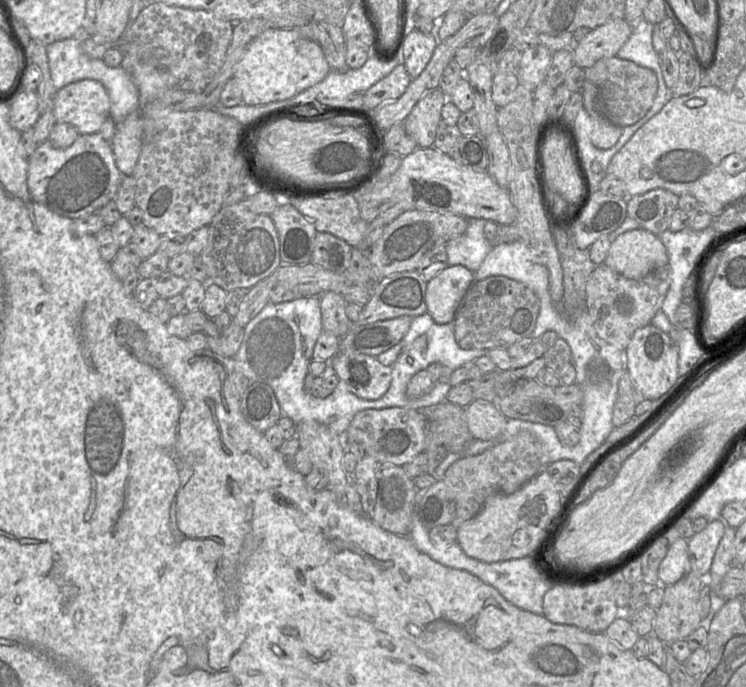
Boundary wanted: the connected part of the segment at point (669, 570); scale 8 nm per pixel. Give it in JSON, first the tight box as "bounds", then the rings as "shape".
{"bounds":[658,538,691,586],"shape":[[[678,538],[669,546],[667,555],[662,560],[658,576],[663,586],[678,582],[691,572],[691,562],[688,552],[688,539]]]}

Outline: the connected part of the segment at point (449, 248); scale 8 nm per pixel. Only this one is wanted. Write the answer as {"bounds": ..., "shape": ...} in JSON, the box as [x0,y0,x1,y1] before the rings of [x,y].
{"bounds":[446,219,491,272],"shape":[[[469,219],[463,235],[446,243],[447,264],[462,265],[476,272],[490,252],[491,243],[484,235],[484,219]]]}

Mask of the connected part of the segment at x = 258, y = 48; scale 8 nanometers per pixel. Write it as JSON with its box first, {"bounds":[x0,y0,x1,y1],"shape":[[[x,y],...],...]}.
{"bounds":[233,29,331,105],"shape":[[[268,29],[248,45],[236,64],[233,77],[241,89],[242,102],[247,105],[261,105],[292,98],[321,82],[331,70],[322,48],[316,41],[305,37],[297,29]]]}

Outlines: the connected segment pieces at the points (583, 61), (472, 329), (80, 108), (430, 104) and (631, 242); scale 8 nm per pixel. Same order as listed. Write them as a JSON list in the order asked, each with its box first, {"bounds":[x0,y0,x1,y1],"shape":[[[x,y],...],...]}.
[{"bounds":[573,18,632,69],"shape":[[[625,18],[614,19],[592,29],[573,50],[574,65],[586,69],[604,58],[616,56],[632,31],[632,24]]]},{"bounds":[453,276,539,349],"shape":[[[490,276],[474,281],[463,297],[453,320],[455,340],[463,349],[508,349],[517,341],[530,337],[535,328],[538,314],[539,299],[525,284],[505,276]]]},{"bounds":[54,79,110,134],"shape":[[[83,79],[56,92],[54,115],[57,122],[75,126],[80,134],[99,133],[110,116],[110,99],[98,81]]]},{"bounds":[404,88,447,148],"shape":[[[440,88],[434,89],[417,102],[405,119],[404,127],[419,148],[433,146],[442,120],[441,111],[447,100]]]},{"bounds":[602,229,668,279],"shape":[[[644,229],[630,230],[612,241],[602,265],[627,279],[641,279],[656,269],[667,267],[668,254],[658,236]]]}]

